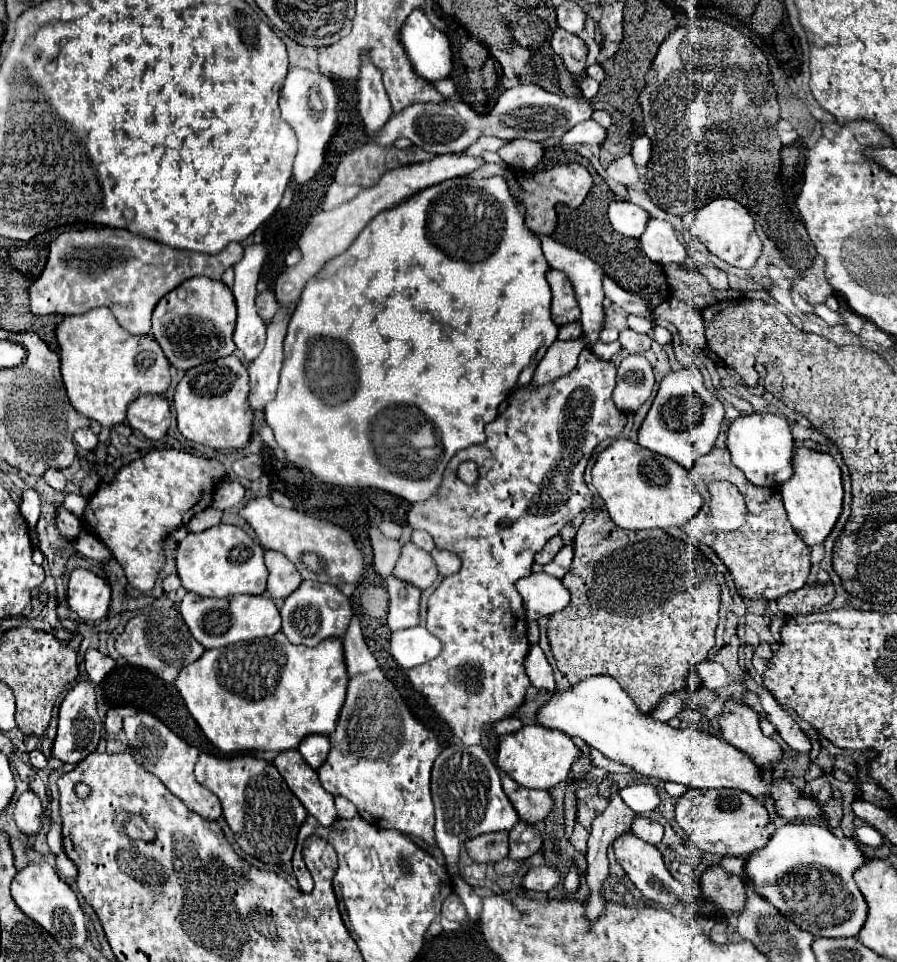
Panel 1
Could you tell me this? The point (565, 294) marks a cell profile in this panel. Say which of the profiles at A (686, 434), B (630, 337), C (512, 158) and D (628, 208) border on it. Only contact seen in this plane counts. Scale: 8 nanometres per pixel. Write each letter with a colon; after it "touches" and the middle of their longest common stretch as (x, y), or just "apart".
A: apart
B: apart
C: apart
D: apart

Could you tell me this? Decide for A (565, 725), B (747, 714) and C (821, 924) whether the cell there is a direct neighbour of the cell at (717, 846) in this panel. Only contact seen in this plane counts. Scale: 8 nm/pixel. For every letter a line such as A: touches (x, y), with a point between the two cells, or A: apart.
A: touches (728, 788)
B: apart
C: touches (760, 847)

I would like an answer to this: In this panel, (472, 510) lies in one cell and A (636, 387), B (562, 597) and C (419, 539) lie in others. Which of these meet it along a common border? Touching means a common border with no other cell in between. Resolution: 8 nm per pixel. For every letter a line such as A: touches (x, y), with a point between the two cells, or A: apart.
A: touches (612, 393)
B: touches (521, 594)
C: touches (429, 534)

